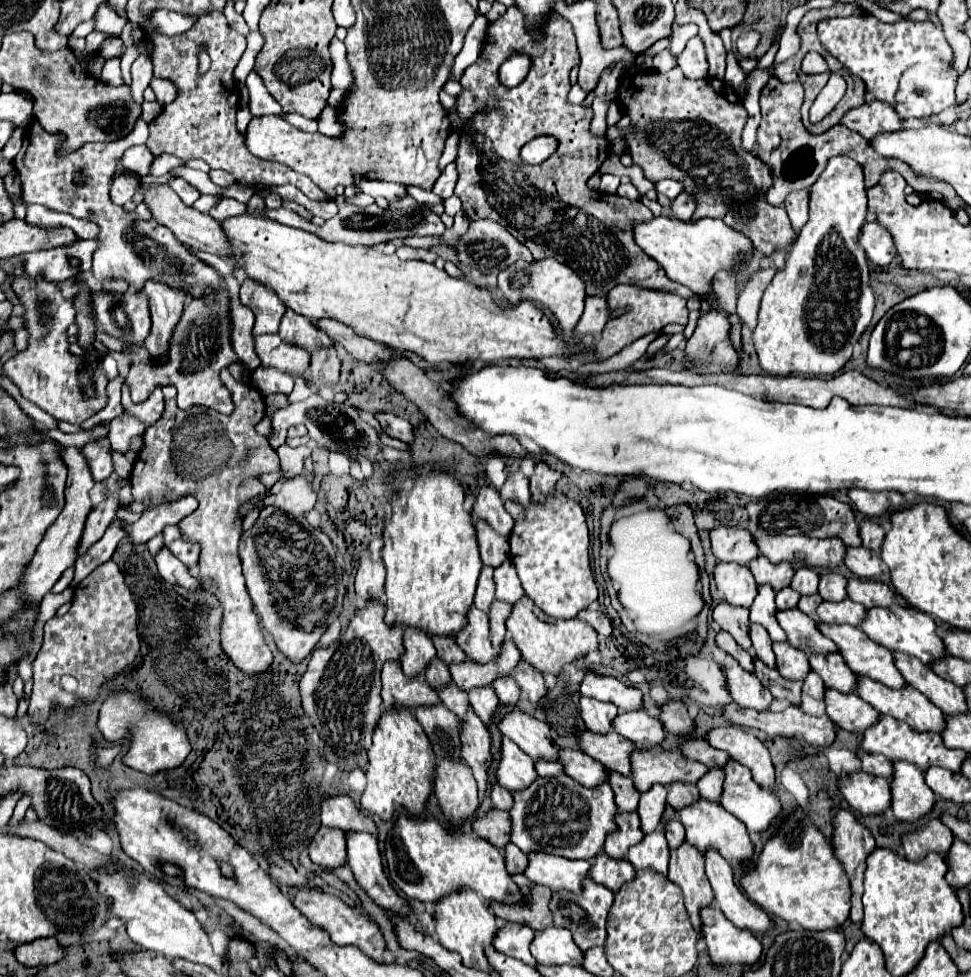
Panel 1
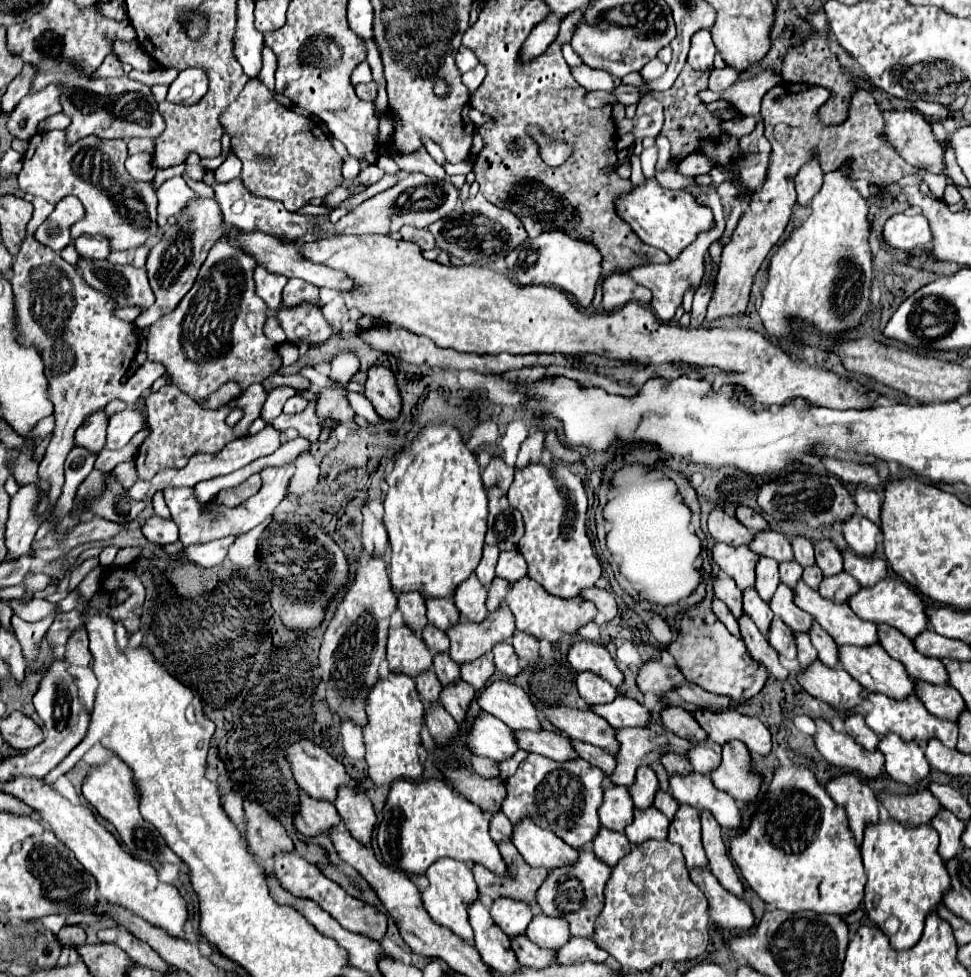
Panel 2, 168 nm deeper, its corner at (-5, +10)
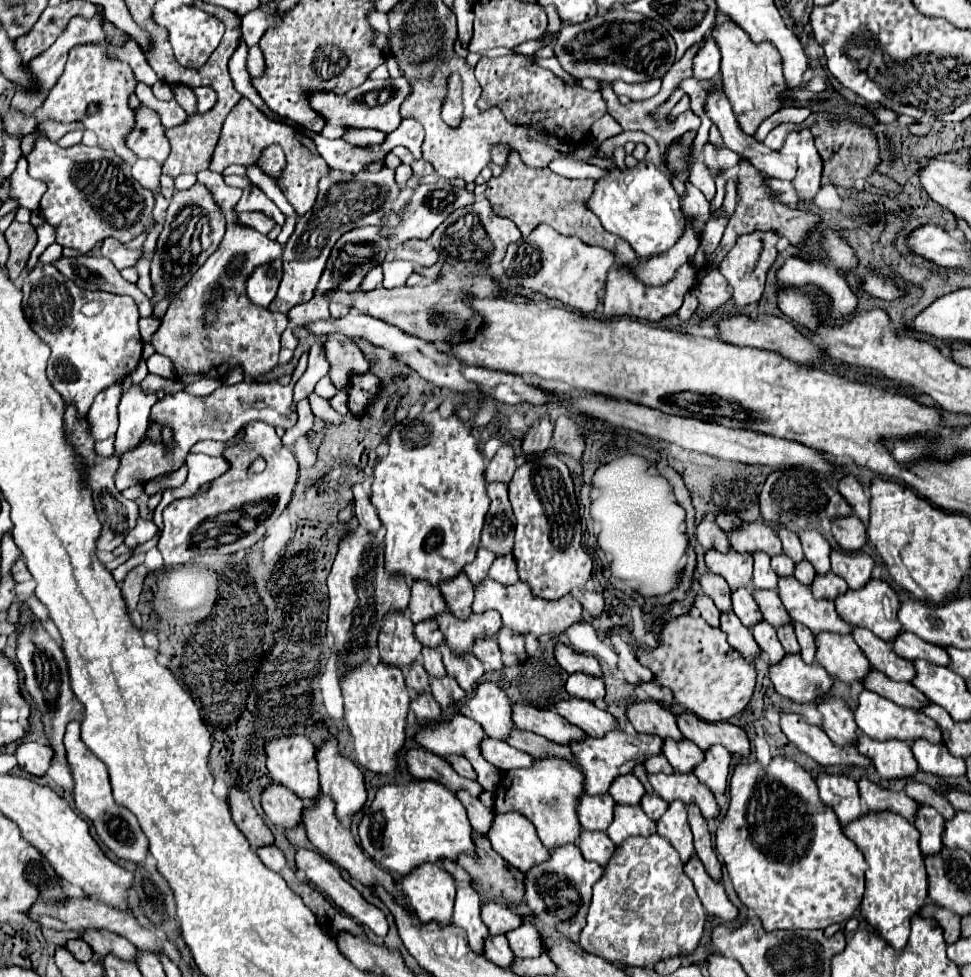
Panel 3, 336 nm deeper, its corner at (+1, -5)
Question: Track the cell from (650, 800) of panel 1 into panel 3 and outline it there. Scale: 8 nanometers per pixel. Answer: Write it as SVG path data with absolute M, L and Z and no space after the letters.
M626 774L614 780L610 786L610 796L616 800L616 804L626 804L626 806L638 806L642 796L646 794L644 786L634 774Z

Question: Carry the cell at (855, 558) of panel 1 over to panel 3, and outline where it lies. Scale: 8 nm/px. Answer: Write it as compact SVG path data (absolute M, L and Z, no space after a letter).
M856 516L836 518L832 522L832 534L844 552L860 552L868 540L866 528Z

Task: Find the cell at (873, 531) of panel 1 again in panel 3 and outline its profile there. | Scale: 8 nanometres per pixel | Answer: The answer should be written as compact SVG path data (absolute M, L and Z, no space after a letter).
M846 474L838 484L840 494L846 498L846 502L852 506L854 516L858 516L864 524L868 524L870 516L870 498L866 496L864 488L858 484L858 480L852 474Z

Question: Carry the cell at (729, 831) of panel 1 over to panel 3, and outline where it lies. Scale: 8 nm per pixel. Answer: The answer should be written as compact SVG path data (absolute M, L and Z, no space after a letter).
M694 772L690 774L650 774L648 776L654 792L662 796L666 802L682 800L686 806L696 804L702 810L706 820L712 820L720 814L714 794L698 782Z

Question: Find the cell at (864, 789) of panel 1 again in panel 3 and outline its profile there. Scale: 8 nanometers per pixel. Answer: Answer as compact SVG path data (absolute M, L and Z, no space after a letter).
M782 714L780 720L782 732L786 738L796 744L798 750L814 758L820 766L834 766L834 764L848 764L848 766L860 766L868 768L872 762L862 756L856 746L836 746L826 732L820 726L808 724L802 716L798 714Z

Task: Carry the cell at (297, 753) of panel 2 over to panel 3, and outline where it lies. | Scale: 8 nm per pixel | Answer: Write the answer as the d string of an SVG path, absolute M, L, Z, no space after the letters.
M304 736L274 738L266 744L266 756L268 756L266 766L278 784L290 788L304 802L314 802L320 796L320 780L318 780L320 774L318 774L316 750L308 738L304 738Z

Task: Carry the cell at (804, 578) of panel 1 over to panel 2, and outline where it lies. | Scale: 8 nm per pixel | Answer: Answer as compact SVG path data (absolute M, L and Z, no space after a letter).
M802 535L794 537L794 539L792 539L792 551L794 551L796 561L798 561L802 567L814 563L814 547L812 547L812 543L810 543L806 537L802 537Z

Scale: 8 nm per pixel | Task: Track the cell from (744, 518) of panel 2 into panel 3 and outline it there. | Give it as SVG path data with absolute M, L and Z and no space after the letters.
M718 514L718 516L716 516L716 522L718 522L718 526L720 526L724 532L738 530L738 528L744 524L736 514Z

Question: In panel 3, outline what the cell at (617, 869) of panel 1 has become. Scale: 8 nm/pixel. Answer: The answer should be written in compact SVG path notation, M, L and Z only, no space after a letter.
M582 832L578 840L578 848L582 850L582 856L588 862L596 862L604 866L606 860L610 860L610 856L614 854L616 846L606 836L606 832Z

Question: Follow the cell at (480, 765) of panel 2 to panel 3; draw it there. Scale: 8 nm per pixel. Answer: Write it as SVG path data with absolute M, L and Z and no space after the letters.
M448 756L446 760L452 764L452 768L454 768L460 776L470 778L470 780L476 780L476 772L474 772L472 764L470 764L466 758L462 758L462 756Z

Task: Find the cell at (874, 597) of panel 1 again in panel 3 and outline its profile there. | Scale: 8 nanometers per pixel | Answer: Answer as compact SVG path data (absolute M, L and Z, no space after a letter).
M842 550L832 552L832 572L836 576L842 576L850 590L864 588L866 582L872 578L874 560L864 552L852 552L846 554Z

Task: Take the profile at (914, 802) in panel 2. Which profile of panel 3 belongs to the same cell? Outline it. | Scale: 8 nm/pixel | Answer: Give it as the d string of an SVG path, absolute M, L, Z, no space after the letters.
M862 778L858 782L862 790L862 800L866 804L866 810L870 812L896 812L904 816L908 822L914 822L914 816L918 812L918 804L906 796L906 792L890 792L882 790L878 784Z

